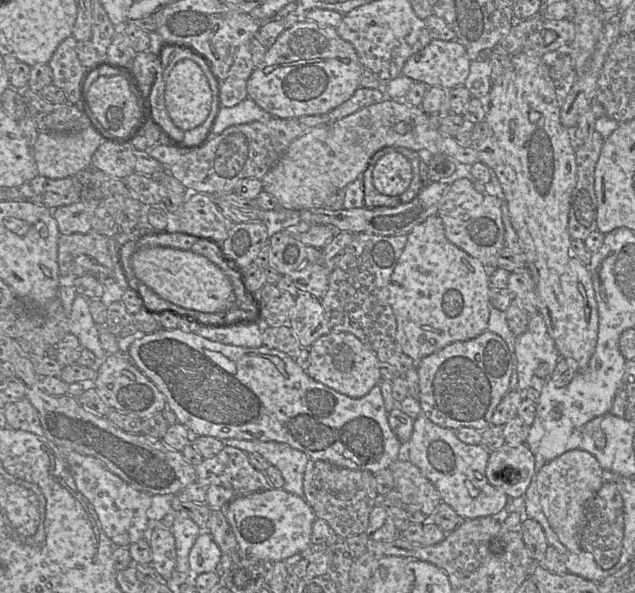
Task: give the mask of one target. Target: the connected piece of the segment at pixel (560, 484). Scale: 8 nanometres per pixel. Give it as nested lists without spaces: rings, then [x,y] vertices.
[[[573,449],[549,461],[534,475],[542,511],[559,541],[573,553],[582,551],[580,532],[586,507],[605,482],[603,471],[594,455]]]

